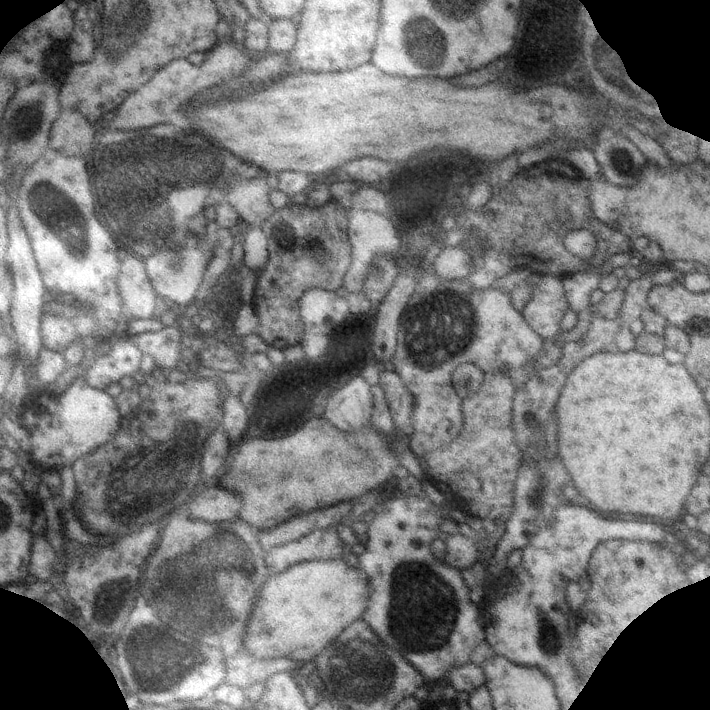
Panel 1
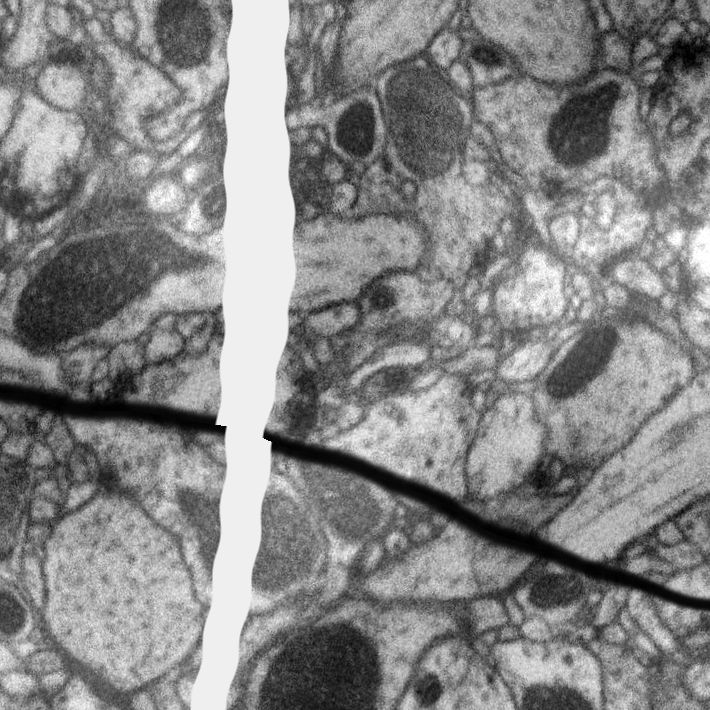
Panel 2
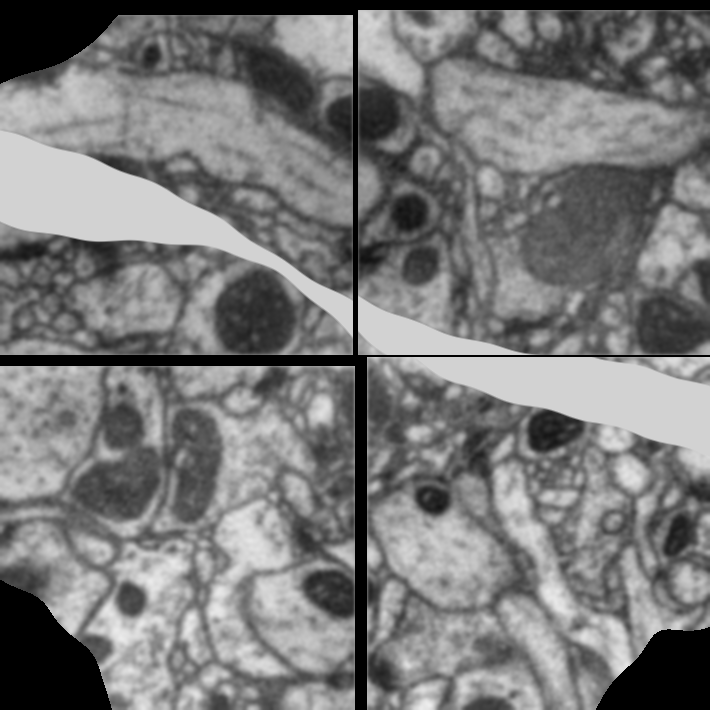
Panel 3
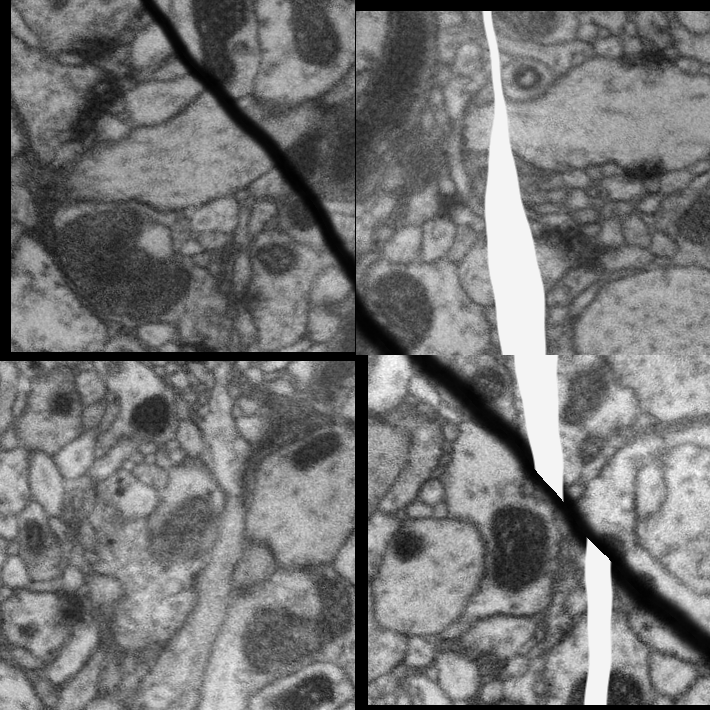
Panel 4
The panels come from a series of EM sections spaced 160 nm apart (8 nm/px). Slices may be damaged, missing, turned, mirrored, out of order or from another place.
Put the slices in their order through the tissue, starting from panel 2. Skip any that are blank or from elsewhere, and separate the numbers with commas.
2, 3, 4, 1

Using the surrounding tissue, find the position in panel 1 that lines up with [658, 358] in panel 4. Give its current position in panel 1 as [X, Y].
[623, 446]

